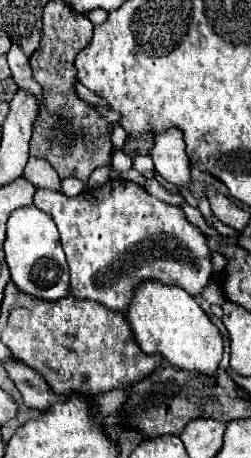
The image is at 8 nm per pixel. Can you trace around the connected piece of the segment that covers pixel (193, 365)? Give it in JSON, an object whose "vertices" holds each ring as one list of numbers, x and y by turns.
{"vertices":[[145,282,133,296,127,312,137,344,145,354,161,354,173,366,189,372,215,376,223,358,223,340,219,328,207,318,201,306,183,288]]}

